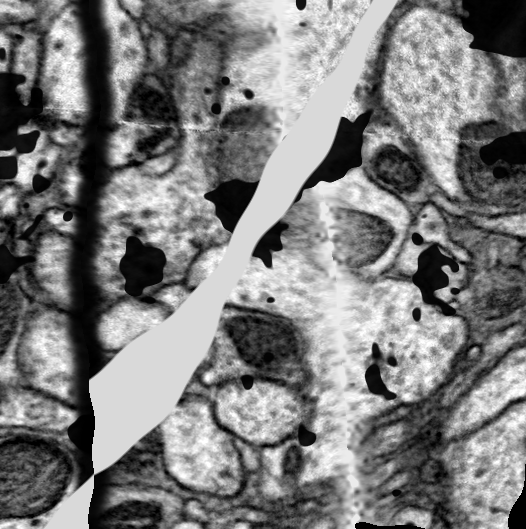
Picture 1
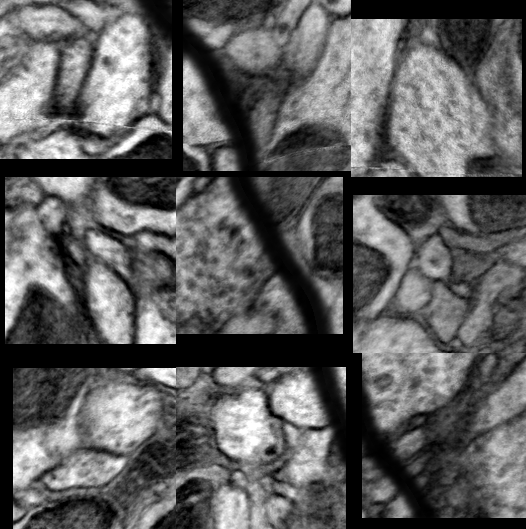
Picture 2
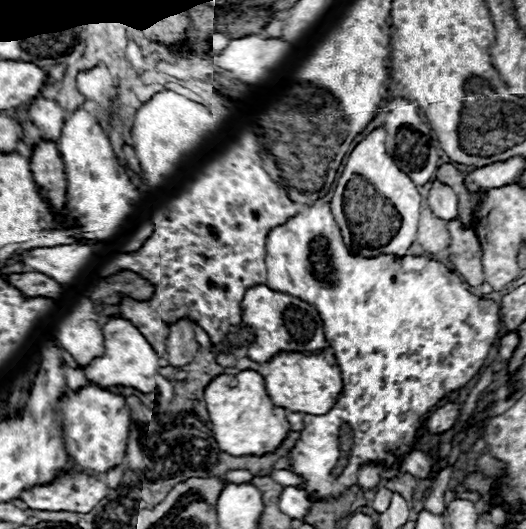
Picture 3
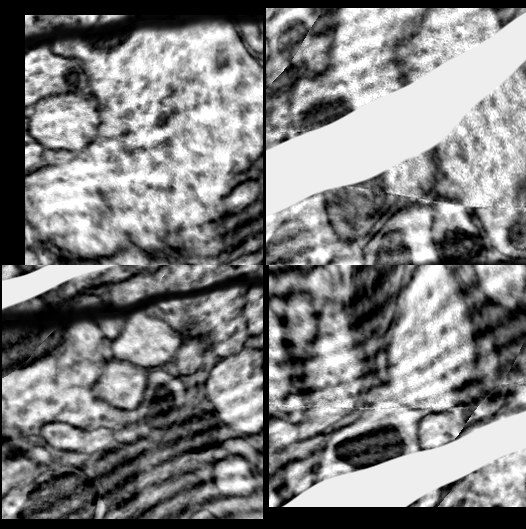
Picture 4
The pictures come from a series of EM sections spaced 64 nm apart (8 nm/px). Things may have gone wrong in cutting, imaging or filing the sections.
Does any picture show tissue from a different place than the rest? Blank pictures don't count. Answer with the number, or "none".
none

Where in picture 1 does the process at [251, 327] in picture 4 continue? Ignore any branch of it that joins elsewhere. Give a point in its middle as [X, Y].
[251, 344]

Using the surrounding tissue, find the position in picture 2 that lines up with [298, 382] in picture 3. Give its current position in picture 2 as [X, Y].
[305, 394]

